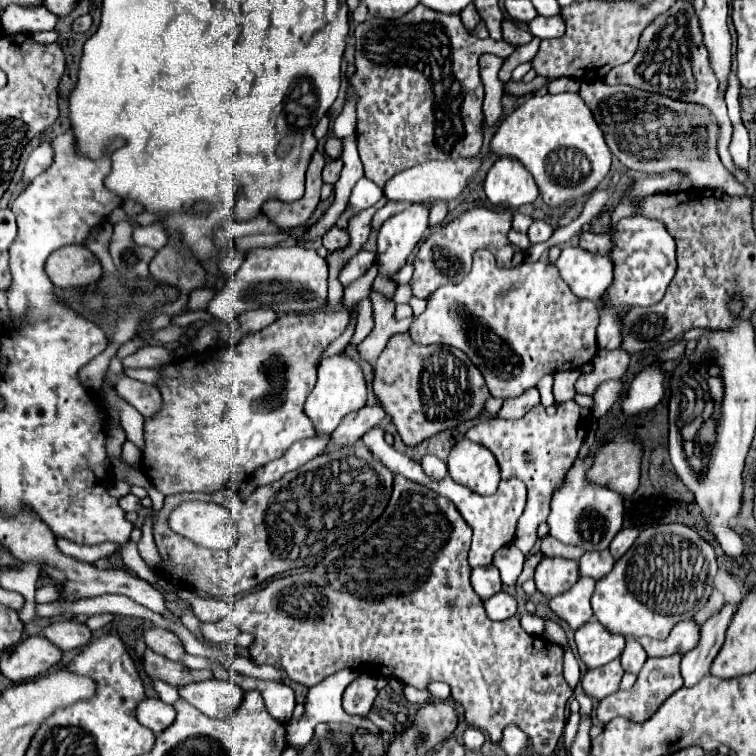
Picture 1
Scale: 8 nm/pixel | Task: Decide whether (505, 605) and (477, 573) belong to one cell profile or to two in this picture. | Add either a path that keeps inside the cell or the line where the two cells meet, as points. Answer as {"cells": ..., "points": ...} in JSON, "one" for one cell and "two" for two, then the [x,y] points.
{"cells":"two","points":[[483,601],[487,600],[488,598],[491,598],[492,596],[494,596],[494,594],[498,594],[498,592],[502,591]]}

